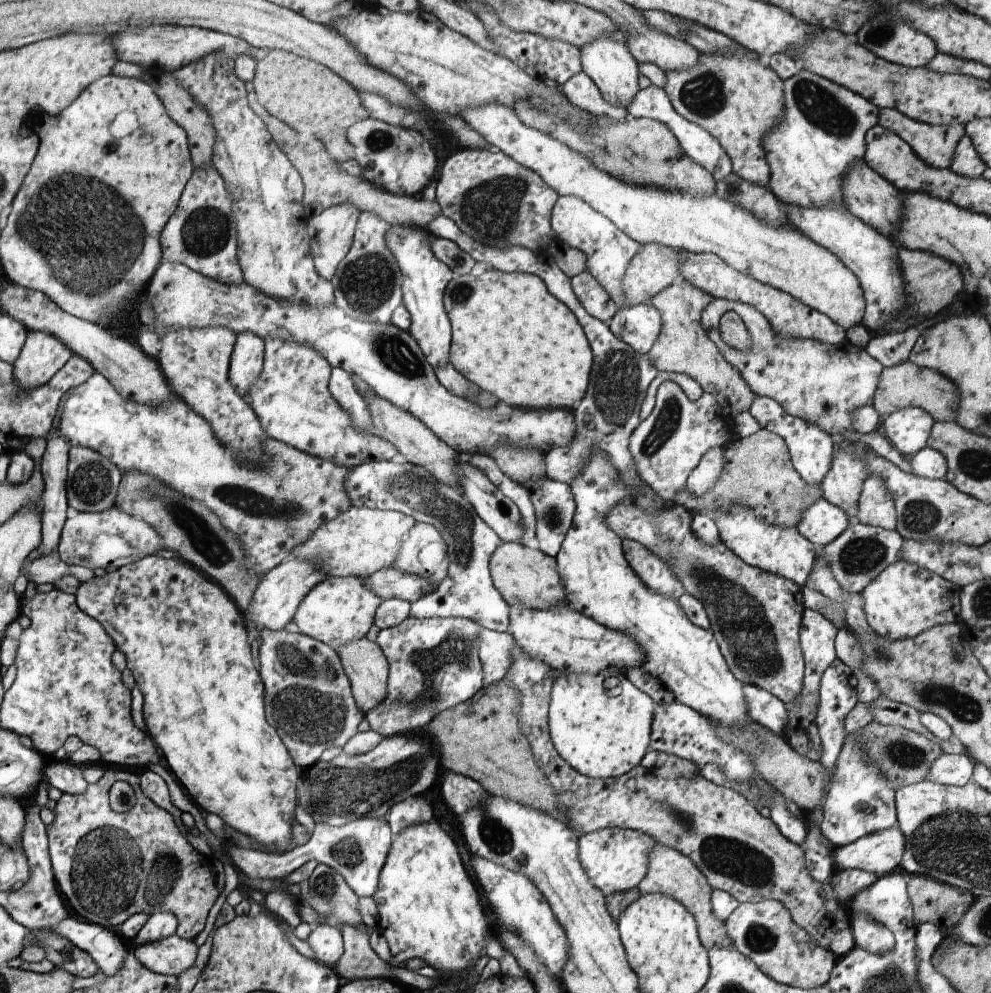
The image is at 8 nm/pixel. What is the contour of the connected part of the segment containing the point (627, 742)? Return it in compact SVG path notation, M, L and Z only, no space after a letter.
M609 667L599 674L571 673L558 678L550 700L550 736L557 752L583 776L594 779L619 778L641 765L648 753L653 732L653 698L640 692L620 668Z

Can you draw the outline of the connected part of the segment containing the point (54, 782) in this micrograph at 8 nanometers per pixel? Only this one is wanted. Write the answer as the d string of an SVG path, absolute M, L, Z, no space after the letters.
M51 758L46 764L46 779L50 786L49 799L58 802L63 793L84 794L88 790L88 782L83 776L83 768L68 759L58 761Z

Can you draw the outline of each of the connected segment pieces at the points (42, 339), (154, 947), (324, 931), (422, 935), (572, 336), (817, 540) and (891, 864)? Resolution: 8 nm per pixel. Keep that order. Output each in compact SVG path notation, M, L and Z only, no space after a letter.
M30 331L24 350L13 363L14 382L18 390L28 394L30 390L48 384L72 354L58 337L48 332Z
M174 934L131 949L138 960L152 972L178 977L178 974L194 966L199 945L194 940L182 939Z
M328 924L313 926L307 944L312 951L312 959L329 967L334 967L343 952L341 930Z
M432 820L408 826L394 836L388 858L380 872L378 890L372 898L378 905L380 916L377 928L388 941L392 953L390 966L403 966L411 959L420 958L439 976L445 976L474 966L476 958L482 954L482 948L490 944L492 930L482 910L478 890L464 870L454 840Z
M495 269L486 270L480 276L470 273L456 276L454 284L450 284L450 292L446 292L446 313L448 312L450 312L449 320L454 320L454 368L464 374L480 391L486 391L496 396L500 405L506 408L524 408L526 410L552 408L573 410L580 400L585 399L586 392L589 390L590 372L592 372L594 361L590 344L572 310L552 296L538 276L522 272L506 273Z
M822 497L802 512L798 531L812 545L822 548L836 540L850 525L848 512Z
M888 828L862 836L847 846L833 848L834 869L837 871L858 869L883 877L899 871L906 848L906 838L900 828Z

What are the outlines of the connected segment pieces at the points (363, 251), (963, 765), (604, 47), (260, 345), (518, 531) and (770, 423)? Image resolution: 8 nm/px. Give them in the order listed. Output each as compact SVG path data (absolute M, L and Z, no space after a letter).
M361 212L358 216L356 235L349 255L337 268L331 281L336 289L335 305L348 316L373 320L376 324L392 324L393 313L401 306L404 277L387 245L391 226L372 212Z
M942 754L934 760L927 780L945 786L964 787L973 779L975 761L966 754Z
M600 36L592 40L590 44L584 44L581 49L582 71L596 82L598 89L601 90L602 96L612 105L628 106L633 103L634 96L637 96L638 90L638 62L634 60L633 54L628 52L624 46L624 41L614 40L612 36Z
M252 332L237 334L237 345L233 349L229 365L230 383L249 400L250 386L262 372L265 345L263 339Z
M461 456L461 466L460 485L478 516L498 534L503 543L520 543L524 526L518 506L504 496L480 468L469 464L465 456Z
M758 397L749 409L750 415L759 423L761 429L780 436L785 441L791 462L799 476L808 484L821 484L830 471L836 446L830 434L810 424L802 418L793 418L777 401L767 397Z

